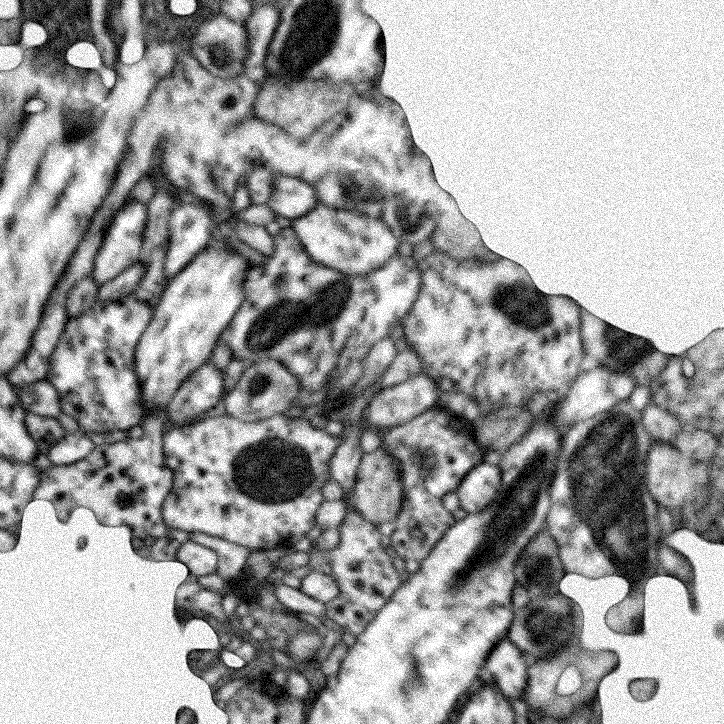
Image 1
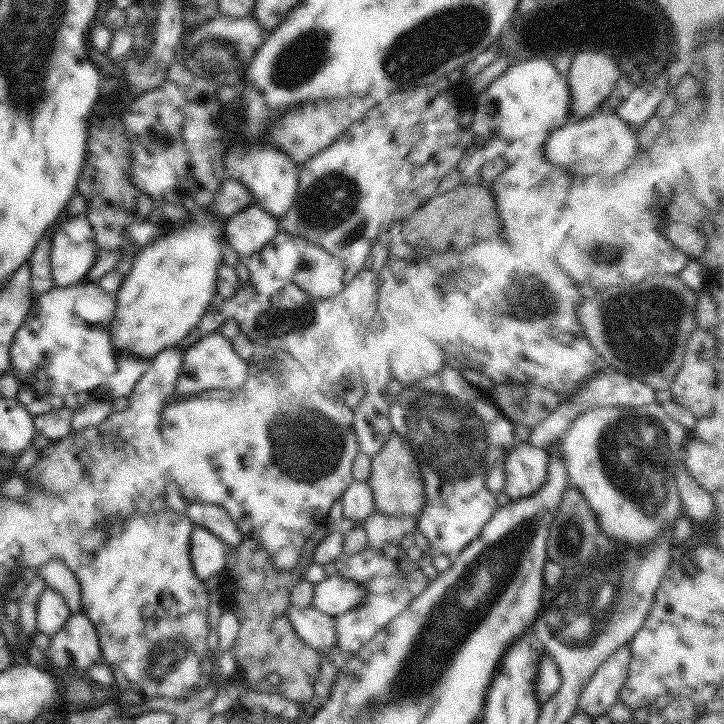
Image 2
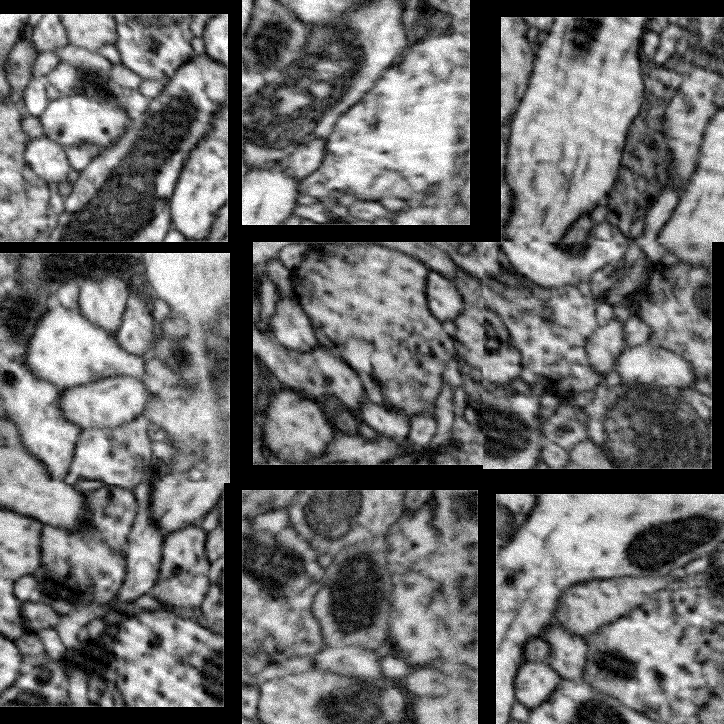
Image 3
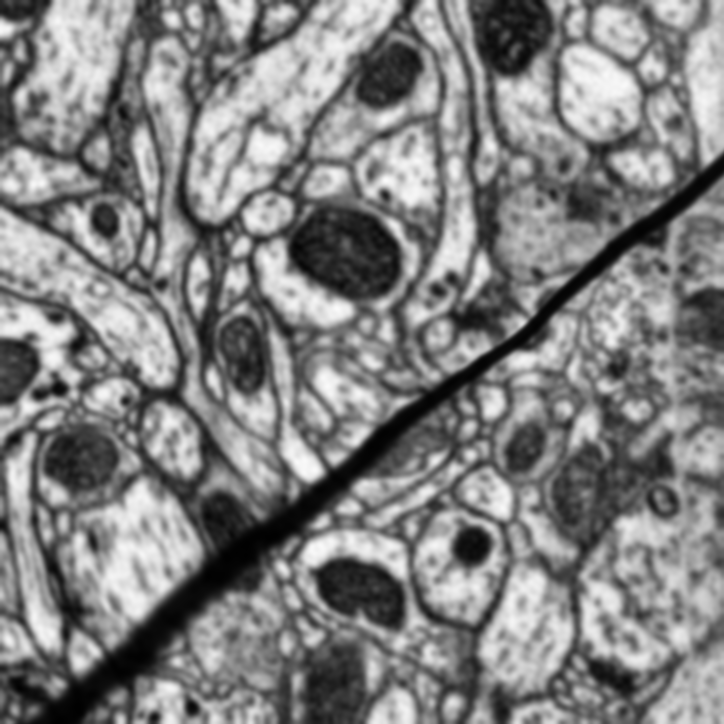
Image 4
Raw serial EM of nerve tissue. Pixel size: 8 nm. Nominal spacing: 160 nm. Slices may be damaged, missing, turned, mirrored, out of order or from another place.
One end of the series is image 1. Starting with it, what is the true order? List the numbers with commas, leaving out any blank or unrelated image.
1, 2, 3, 4

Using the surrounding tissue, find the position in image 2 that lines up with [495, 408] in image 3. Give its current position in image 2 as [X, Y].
[303, 418]

